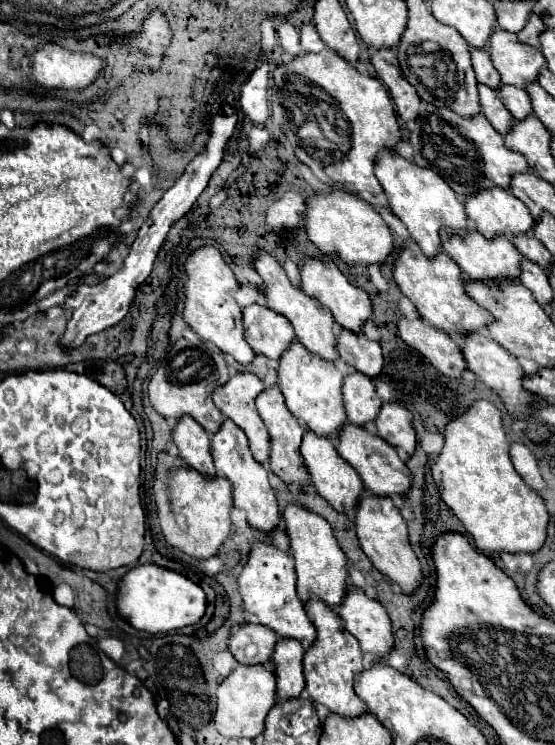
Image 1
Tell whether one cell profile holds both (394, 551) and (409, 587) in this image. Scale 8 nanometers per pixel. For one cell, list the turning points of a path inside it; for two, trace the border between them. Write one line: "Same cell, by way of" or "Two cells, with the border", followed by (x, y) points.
Same cell, by way of (396, 562)

